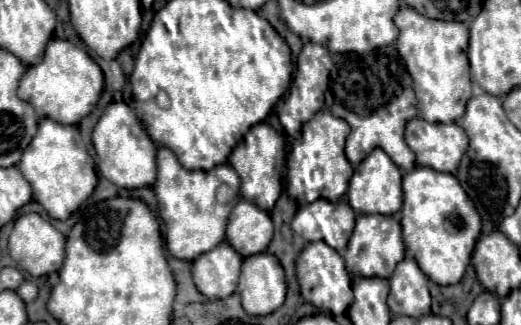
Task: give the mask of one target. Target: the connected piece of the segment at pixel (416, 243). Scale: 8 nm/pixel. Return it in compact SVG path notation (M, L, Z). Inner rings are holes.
M416 166L402 178L404 206L402 206L402 236L408 256L414 258L424 274L436 284L456 284L464 276L470 254L480 236L480 216L472 206L468 194L452 174L436 172L432 168Z

